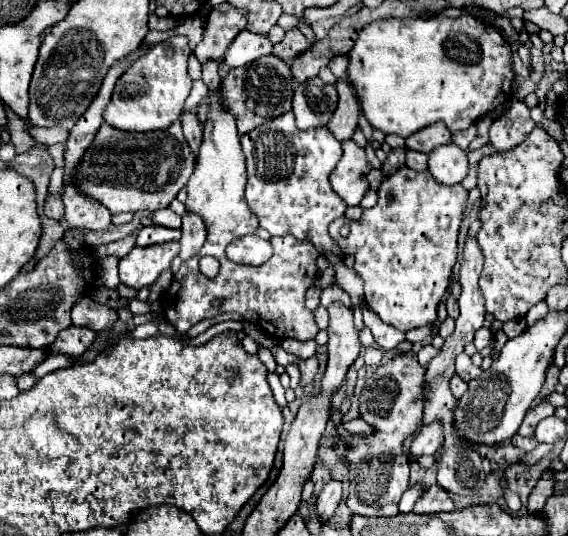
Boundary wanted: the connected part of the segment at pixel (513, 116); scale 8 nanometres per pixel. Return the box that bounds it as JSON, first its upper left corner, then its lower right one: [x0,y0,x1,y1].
[490,96,536,152]

